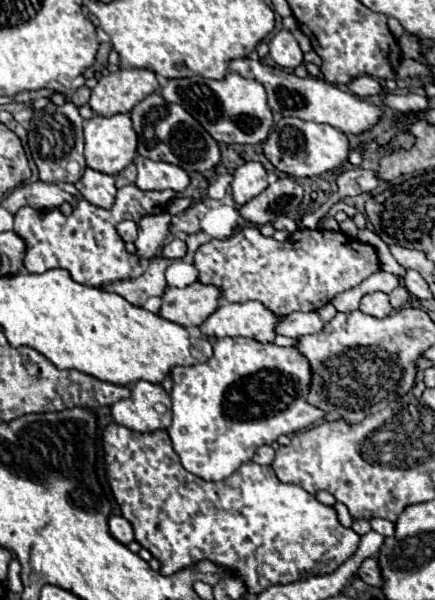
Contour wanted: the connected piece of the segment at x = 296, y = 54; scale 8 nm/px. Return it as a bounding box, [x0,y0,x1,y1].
[270,30,302,70]

